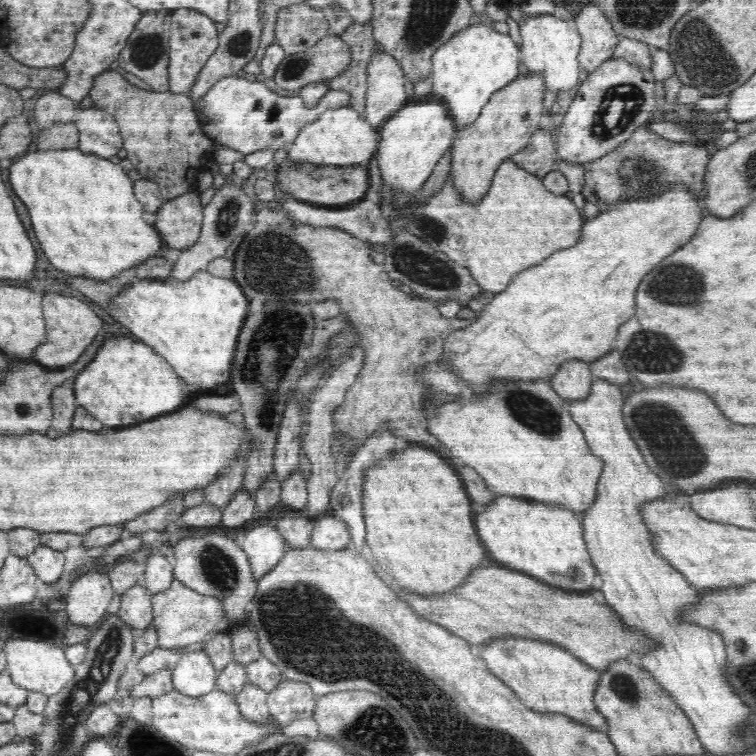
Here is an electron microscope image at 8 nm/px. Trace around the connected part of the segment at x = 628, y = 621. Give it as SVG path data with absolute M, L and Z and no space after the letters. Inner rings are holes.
M594 379L593 385L586 398L567 401L567 411L574 422L583 430L585 441L590 452L603 460L604 466L598 477L598 496L591 502L591 507L580 514L583 528L583 539L597 569L598 577L602 579L600 591L606 597L614 612L620 615L621 622L629 630L641 630L650 641L654 641L656 650L646 654L629 654L629 661L636 666L646 669L662 685L677 702L677 706L688 716L693 724L698 738L702 741L706 752L714 755L737 755L746 753L753 746L740 737L742 724L749 720L752 709L746 707L742 699L730 688L725 677L726 650L722 634L713 630L681 622L682 610L700 600L698 589L692 587L666 559L660 558L653 549L653 534L641 517L641 506L649 500L660 498L670 491L665 489L660 477L650 470L638 445L626 428L621 408L624 398L618 385L602 379Z

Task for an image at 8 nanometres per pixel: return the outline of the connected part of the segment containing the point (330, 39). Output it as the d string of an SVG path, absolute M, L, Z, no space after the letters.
M330 33L314 44L314 46L308 48L308 50L304 50L304 52L285 55L273 78L276 84L284 88L284 90L292 90L292 92L299 93L303 86L312 83L324 83L336 77L337 74L348 68L350 61L351 52L348 44L341 38L338 38L338 35Z

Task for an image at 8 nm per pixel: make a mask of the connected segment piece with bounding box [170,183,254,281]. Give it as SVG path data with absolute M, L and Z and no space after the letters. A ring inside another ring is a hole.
M226 183L219 189L215 189L214 196L203 205L203 223L200 238L194 246L182 250L176 261L170 277L176 281L185 281L192 278L198 271L204 271L206 265L214 259L225 256L236 237L245 237L252 228L254 218L254 203L244 193L243 189L234 184Z

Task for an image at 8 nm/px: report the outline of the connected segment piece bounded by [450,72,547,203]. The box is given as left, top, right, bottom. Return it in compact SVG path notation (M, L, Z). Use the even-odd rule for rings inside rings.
M542 73L518 75L490 98L476 122L458 129L450 146L450 176L462 199L472 200L468 203L473 203L484 197L502 162L529 145L530 138L539 130L540 120L544 115L546 89Z

